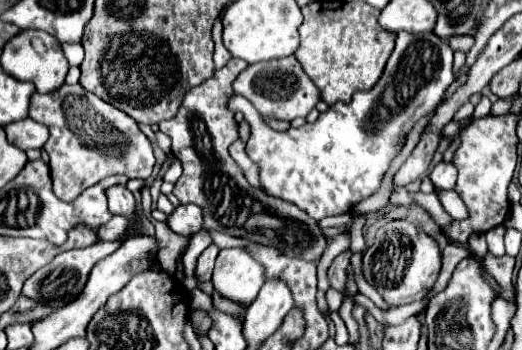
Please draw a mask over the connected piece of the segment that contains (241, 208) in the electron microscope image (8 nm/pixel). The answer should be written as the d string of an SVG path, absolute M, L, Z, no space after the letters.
M232 58L225 67L215 70L213 77L185 93L179 113L173 119L159 123L159 129L173 141L171 153L183 163L183 175L175 183L173 195L179 199L179 203L199 205L205 217L203 227L209 231L219 231L251 243L273 247L287 257L319 261L327 249L327 239L319 229L319 221L309 217L293 203L271 197L263 189L251 187L237 163L227 153L227 147L237 141L239 135L237 123L225 109L225 103L227 97L233 95L233 81L245 67L245 61Z

